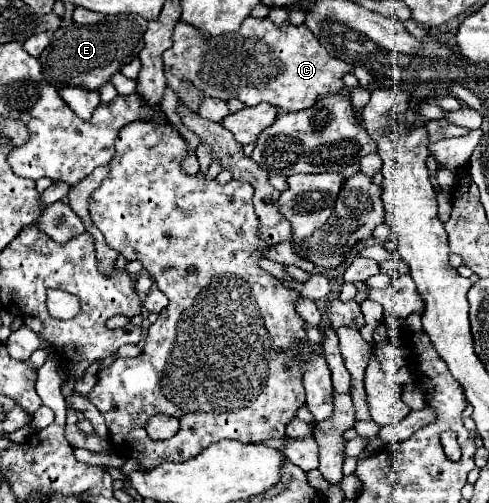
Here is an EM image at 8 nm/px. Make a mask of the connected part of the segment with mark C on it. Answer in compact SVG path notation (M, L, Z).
M247 17L239 31L225 33L223 37L203 37L203 33L195 33L195 29L179 21L173 29L173 45L163 53L163 63L177 69L209 97L227 101L233 95L249 107L265 101L283 111L307 109L319 97L341 91L341 77L351 73L345 61L323 49L307 25L279 29L269 19L255 17Z

